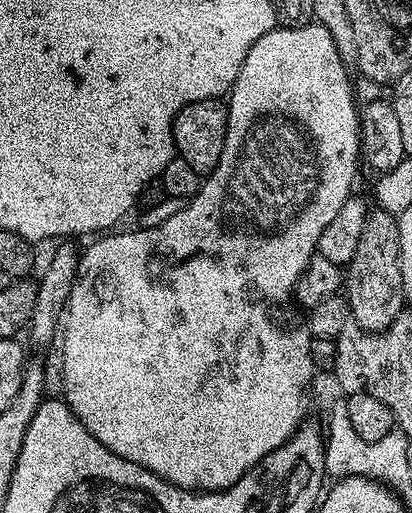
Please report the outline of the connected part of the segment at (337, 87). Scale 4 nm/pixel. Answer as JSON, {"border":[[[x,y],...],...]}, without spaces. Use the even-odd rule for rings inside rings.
{"border":[[[306,22],[300,26],[278,26],[263,34],[263,38],[251,46],[228,93],[229,117],[223,154],[219,154],[219,166],[202,179],[201,191],[190,196],[184,207],[161,226],[138,227],[137,232],[121,232],[118,236],[102,235],[94,239],[97,241],[85,253],[80,253],[77,278],[69,295],[60,337],[61,380],[65,383],[63,399],[79,422],[83,422],[83,426],[87,426],[87,430],[91,430],[91,434],[95,434],[95,438],[119,458],[127,458],[175,486],[188,488],[190,492],[221,492],[239,482],[239,478],[243,478],[243,474],[267,454],[287,443],[306,419],[305,391],[313,380],[315,369],[309,345],[309,326],[291,297],[305,265],[317,252],[323,230],[331,218],[343,210],[354,191],[357,163],[360,165],[363,160],[361,112],[359,104],[357,108],[353,101],[349,72],[335,46],[335,38],[331,38],[322,24]]]}

